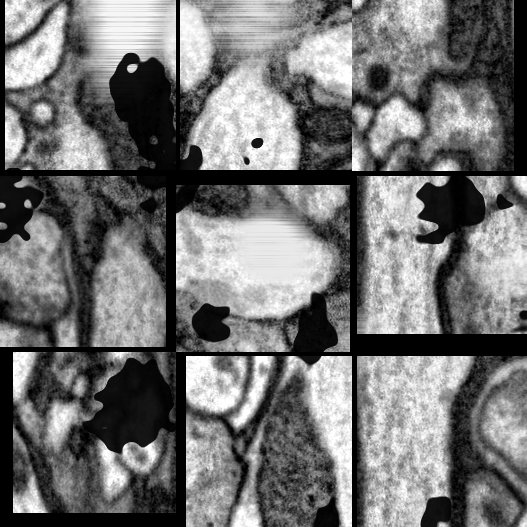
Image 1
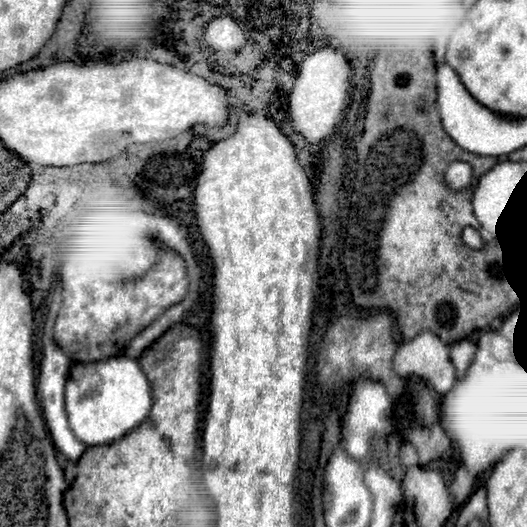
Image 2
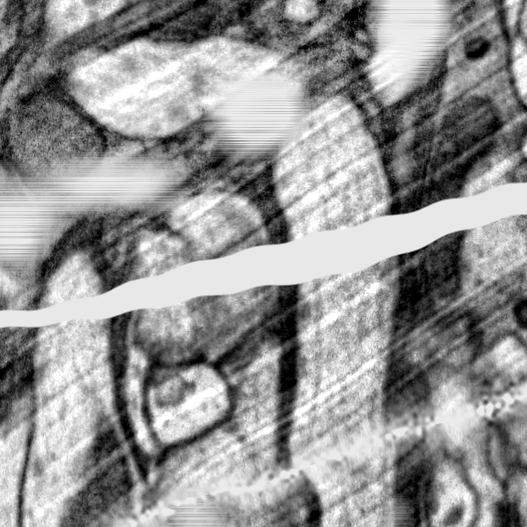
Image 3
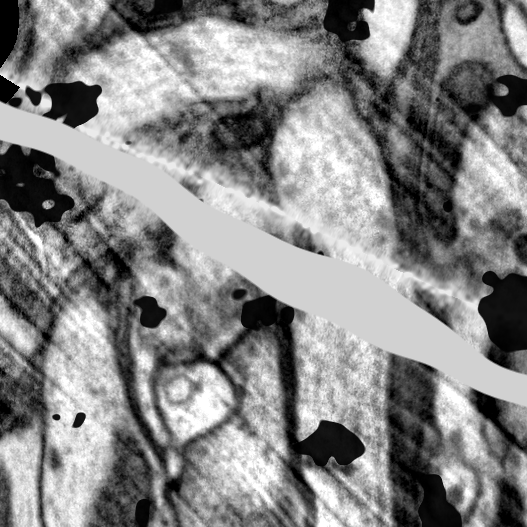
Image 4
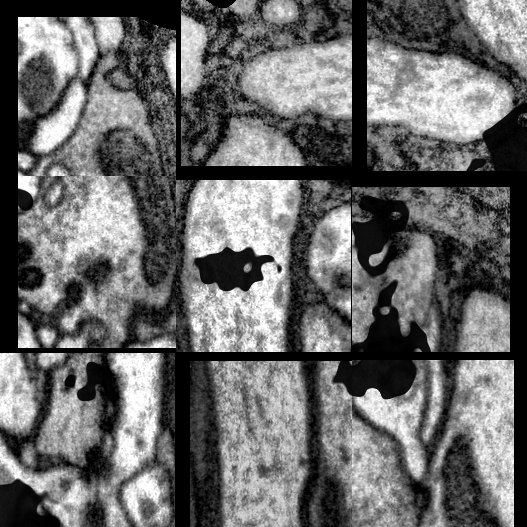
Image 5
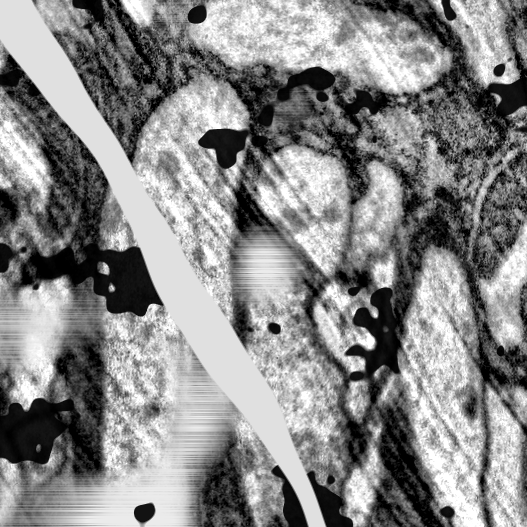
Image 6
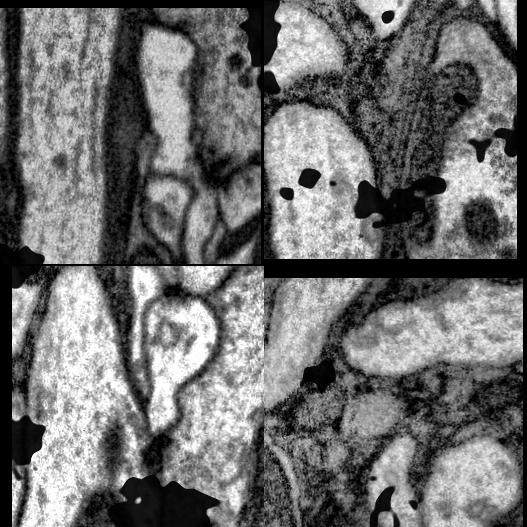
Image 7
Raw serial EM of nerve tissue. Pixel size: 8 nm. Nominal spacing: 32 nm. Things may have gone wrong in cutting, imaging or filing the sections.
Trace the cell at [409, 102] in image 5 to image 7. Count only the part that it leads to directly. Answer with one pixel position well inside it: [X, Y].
[471, 322]

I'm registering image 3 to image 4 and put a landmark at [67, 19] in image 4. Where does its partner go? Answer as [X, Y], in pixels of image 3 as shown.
[76, 13]

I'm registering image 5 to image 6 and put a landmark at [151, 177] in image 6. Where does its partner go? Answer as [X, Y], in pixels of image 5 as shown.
[204, 249]

